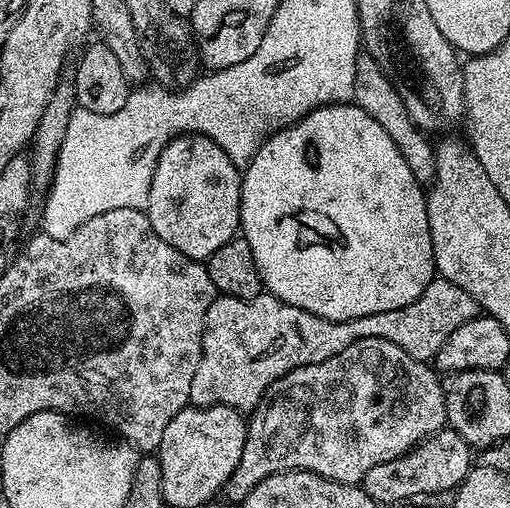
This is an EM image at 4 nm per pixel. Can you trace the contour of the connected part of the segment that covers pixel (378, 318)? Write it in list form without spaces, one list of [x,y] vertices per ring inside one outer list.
[[[441,277],[434,278],[424,289],[424,293],[420,297],[416,297],[416,301],[412,301],[412,305],[404,305],[400,309],[388,309],[384,313],[372,313],[368,317],[356,317],[352,321],[328,321],[324,317],[316,317],[304,309],[296,309],[292,305],[280,301],[275,295],[269,293],[257,295],[254,299],[241,299],[240,297],[219,294],[212,301],[212,305],[206,314],[206,332],[202,335],[202,356],[200,357],[200,365],[196,365],[196,377],[192,377],[190,403],[195,407],[228,405],[243,413],[253,412],[254,408],[258,406],[258,402],[266,396],[267,389],[270,388],[277,379],[284,377],[292,369],[300,369],[304,365],[328,361],[328,357],[336,357],[336,353],[340,353],[340,349],[348,349],[348,345],[352,345],[356,341],[367,339],[368,337],[380,337],[384,341],[392,341],[392,345],[400,345],[400,349],[404,349],[404,353],[408,353],[412,357],[423,361],[430,361],[437,356],[440,345],[444,345],[444,341],[448,341],[448,337],[452,337],[452,333],[456,333],[456,329],[460,329],[460,325],[464,325],[464,321],[472,321],[478,314],[480,314],[478,302],[468,293],[464,293],[464,289],[460,289],[460,285],[452,285],[449,281]]]

